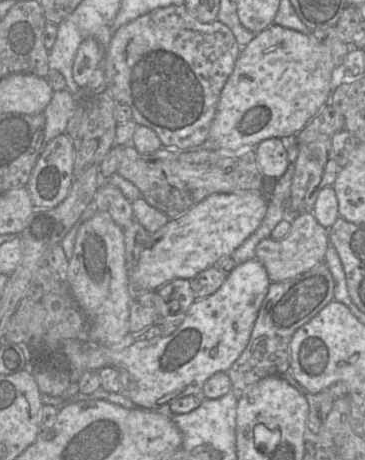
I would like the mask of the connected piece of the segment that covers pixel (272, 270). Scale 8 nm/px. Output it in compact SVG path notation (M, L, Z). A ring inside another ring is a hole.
M313 213L298 215L291 222L291 229L283 239L264 238L256 245L256 258L265 267L271 282L286 281L324 262L329 245L328 229L322 226Z

